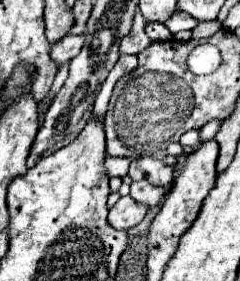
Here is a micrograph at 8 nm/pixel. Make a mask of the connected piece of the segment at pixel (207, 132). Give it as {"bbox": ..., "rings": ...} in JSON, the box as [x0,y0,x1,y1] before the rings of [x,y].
{"bbox":[200,120,221,142],"rings":[[[213,120],[208,122],[201,128],[200,132],[200,142],[213,139],[217,132],[219,131],[221,123],[219,121]]]}

